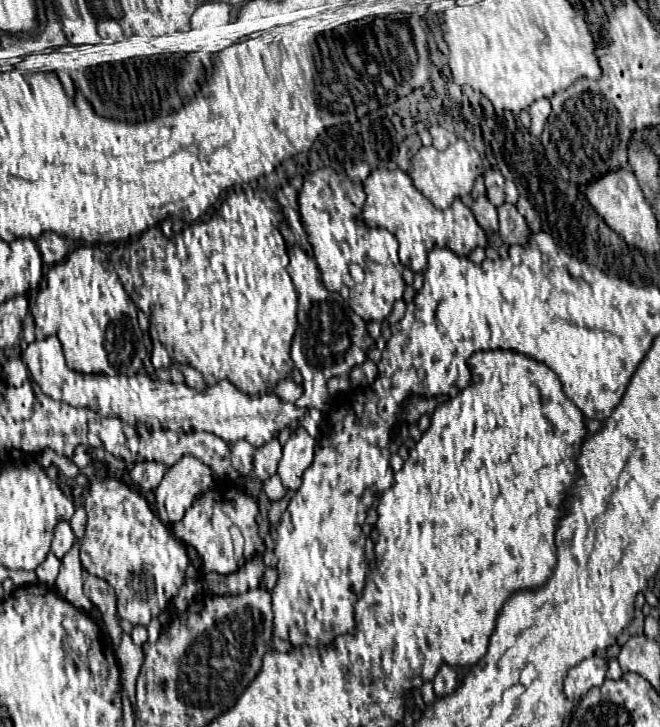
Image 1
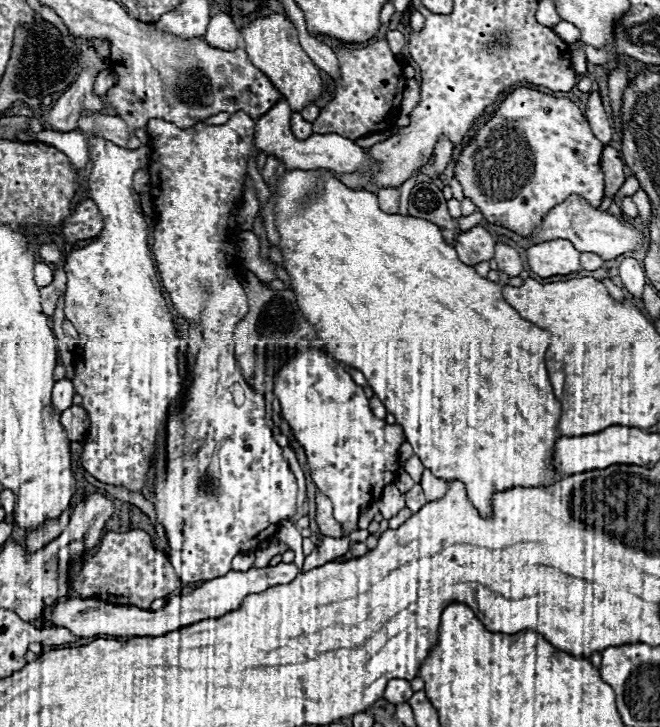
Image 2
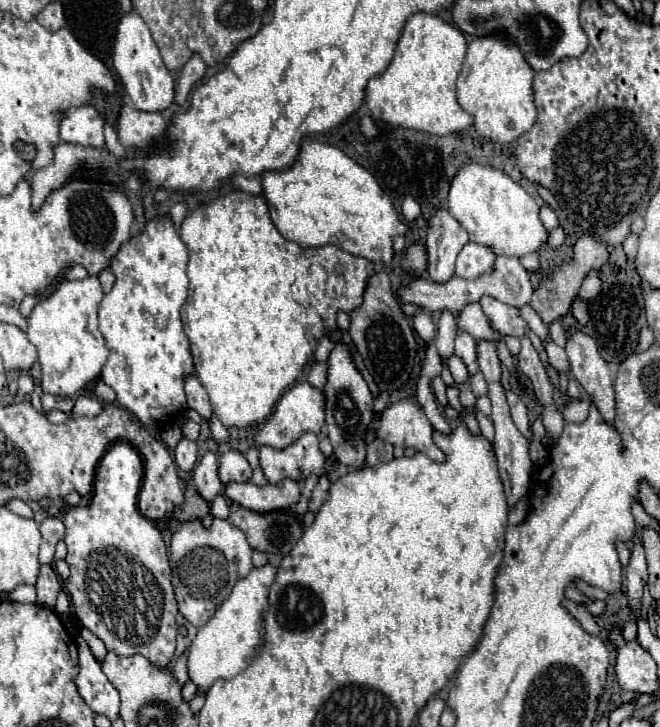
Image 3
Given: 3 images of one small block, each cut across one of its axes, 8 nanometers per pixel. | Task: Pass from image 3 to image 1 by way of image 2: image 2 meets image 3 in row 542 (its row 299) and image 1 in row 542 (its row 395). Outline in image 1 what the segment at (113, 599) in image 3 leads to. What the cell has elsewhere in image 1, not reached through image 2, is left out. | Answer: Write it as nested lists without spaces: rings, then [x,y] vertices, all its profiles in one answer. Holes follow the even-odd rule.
[[[90,478],[90,492],[84,498],[84,508],[88,514],[86,534],[80,541],[80,561],[90,574],[106,580],[118,600],[118,616],[126,618],[132,624],[148,626],[152,616],[159,616],[170,605],[170,600],[178,594],[178,588],[184,582],[184,572],[188,566],[188,556],[184,544],[172,534],[172,530],[160,522],[160,518],[150,510],[148,502],[132,492],[124,482],[116,478]]]

